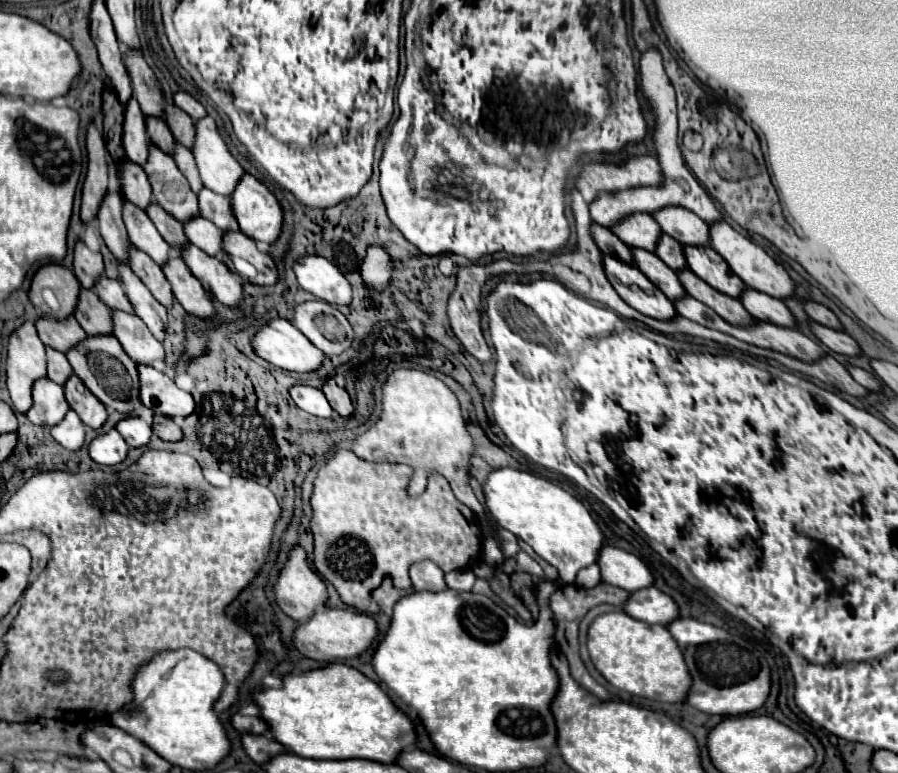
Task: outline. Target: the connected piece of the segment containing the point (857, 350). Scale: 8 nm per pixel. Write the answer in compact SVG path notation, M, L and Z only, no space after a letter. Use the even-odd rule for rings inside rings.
M813 325L813 333L821 339L823 345L827 345L835 353L843 353L843 355L849 355L849 357L863 355L859 343L843 331L835 331L835 329L829 329L829 327L823 327L823 325Z

